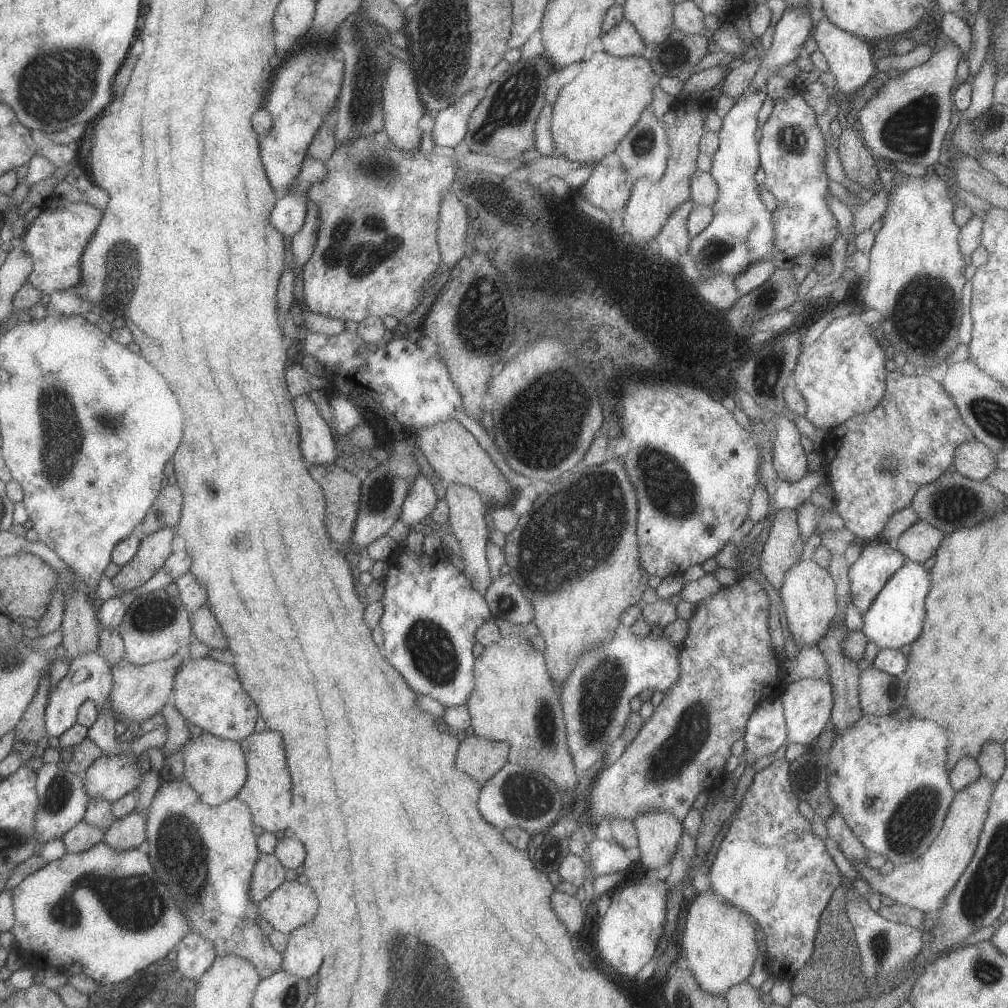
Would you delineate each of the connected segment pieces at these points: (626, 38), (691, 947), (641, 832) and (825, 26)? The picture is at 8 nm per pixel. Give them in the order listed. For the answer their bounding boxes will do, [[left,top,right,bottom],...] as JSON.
[[600,18,649,57],[678,888,759,995],[633,810,683,869],[813,14,876,102]]

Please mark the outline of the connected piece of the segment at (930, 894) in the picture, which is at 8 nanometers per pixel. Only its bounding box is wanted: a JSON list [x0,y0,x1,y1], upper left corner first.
[860,775,995,916]

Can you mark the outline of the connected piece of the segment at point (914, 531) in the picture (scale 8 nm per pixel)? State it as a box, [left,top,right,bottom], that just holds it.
[896,518,944,563]

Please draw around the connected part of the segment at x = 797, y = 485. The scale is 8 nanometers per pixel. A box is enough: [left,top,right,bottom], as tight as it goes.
[773,466,829,510]

